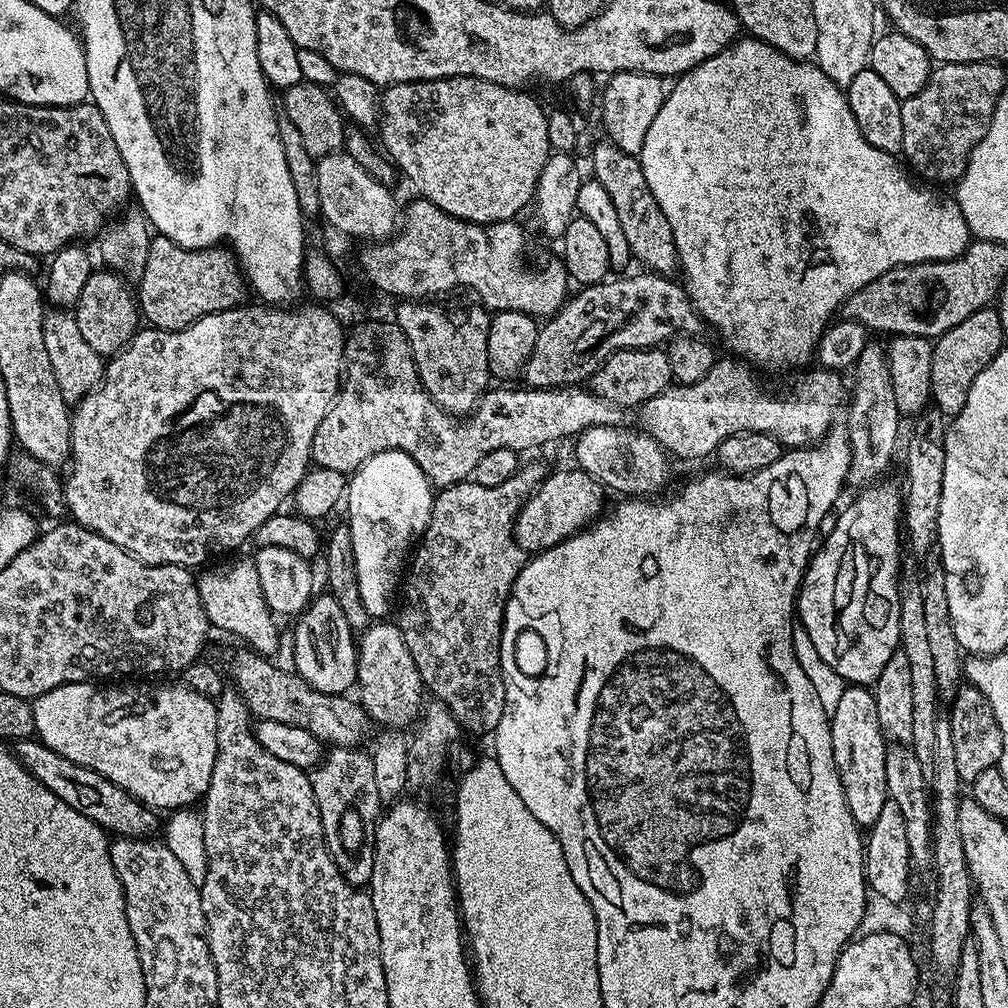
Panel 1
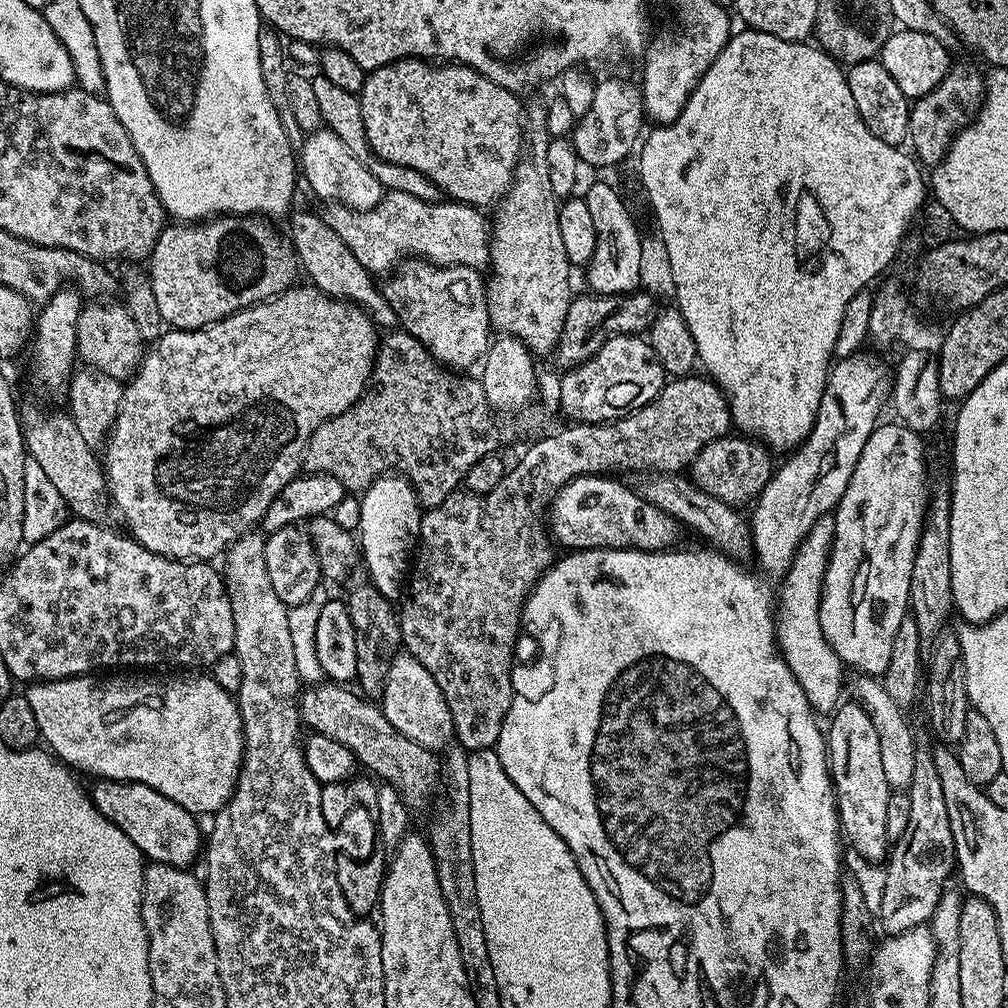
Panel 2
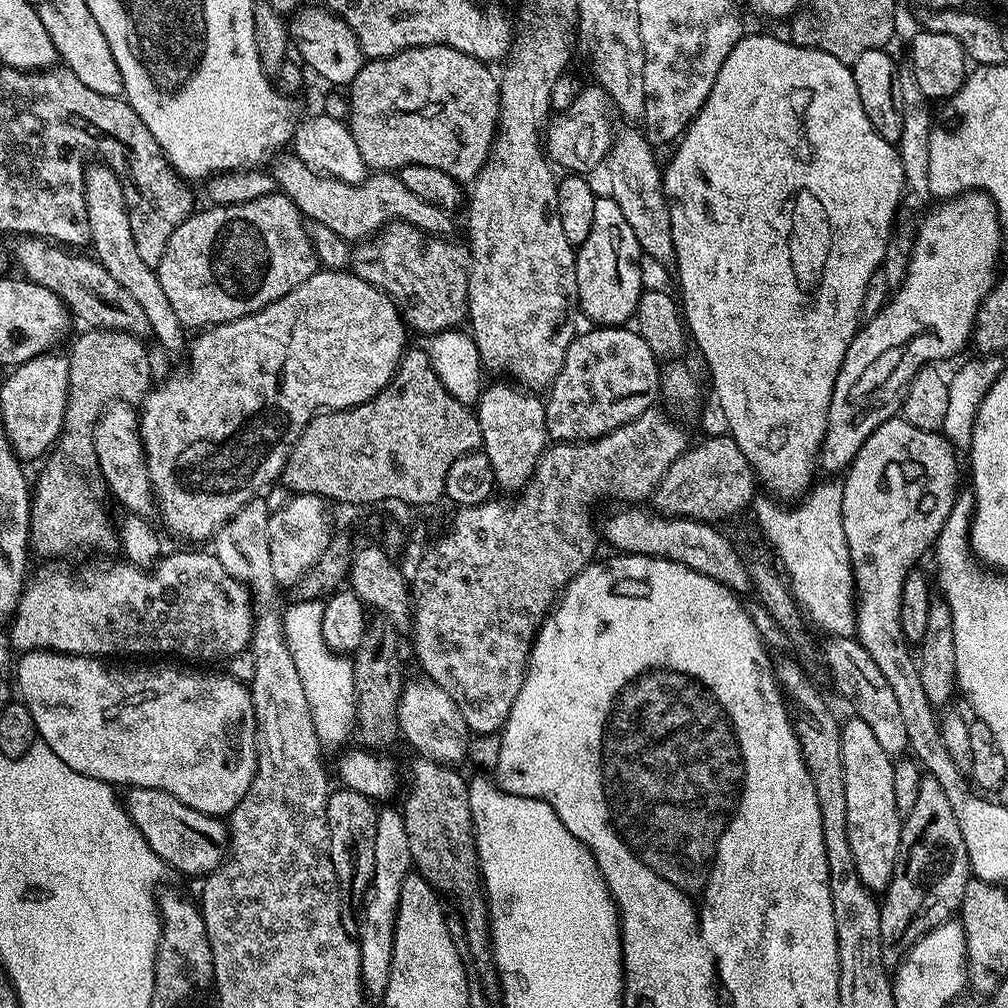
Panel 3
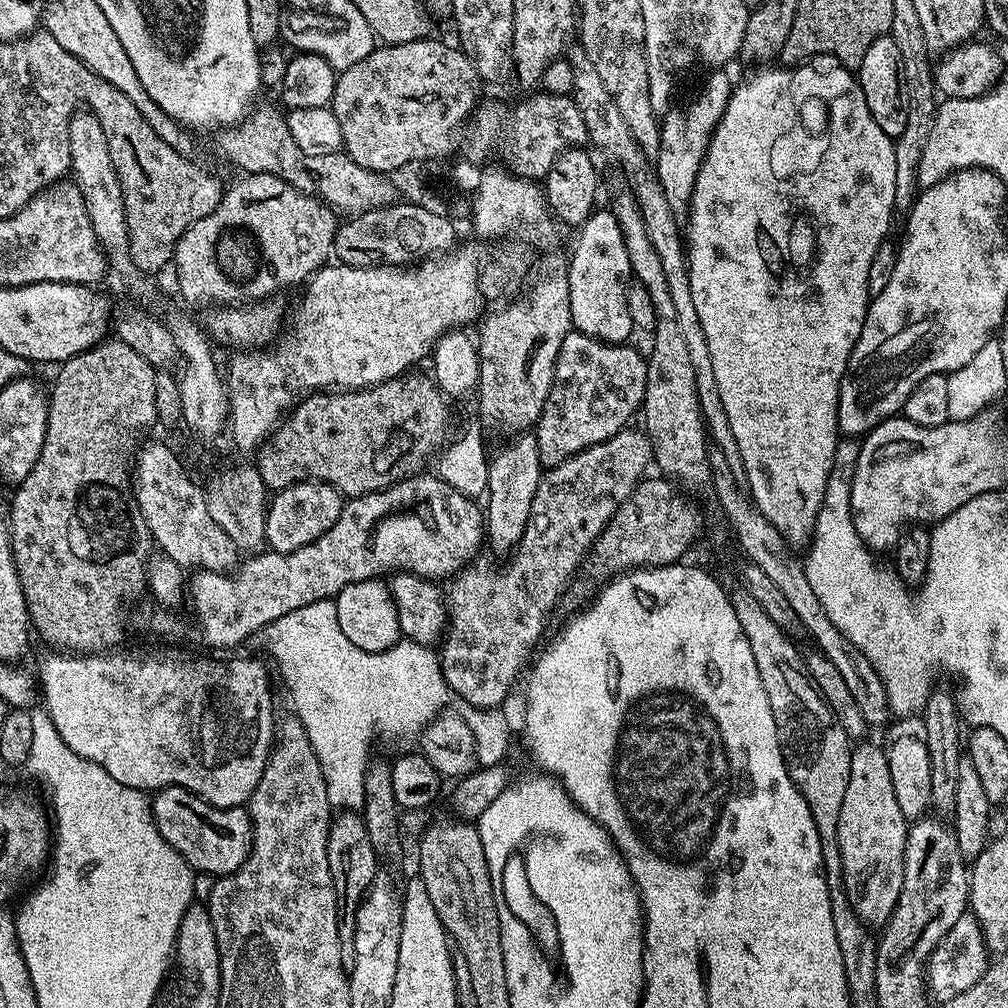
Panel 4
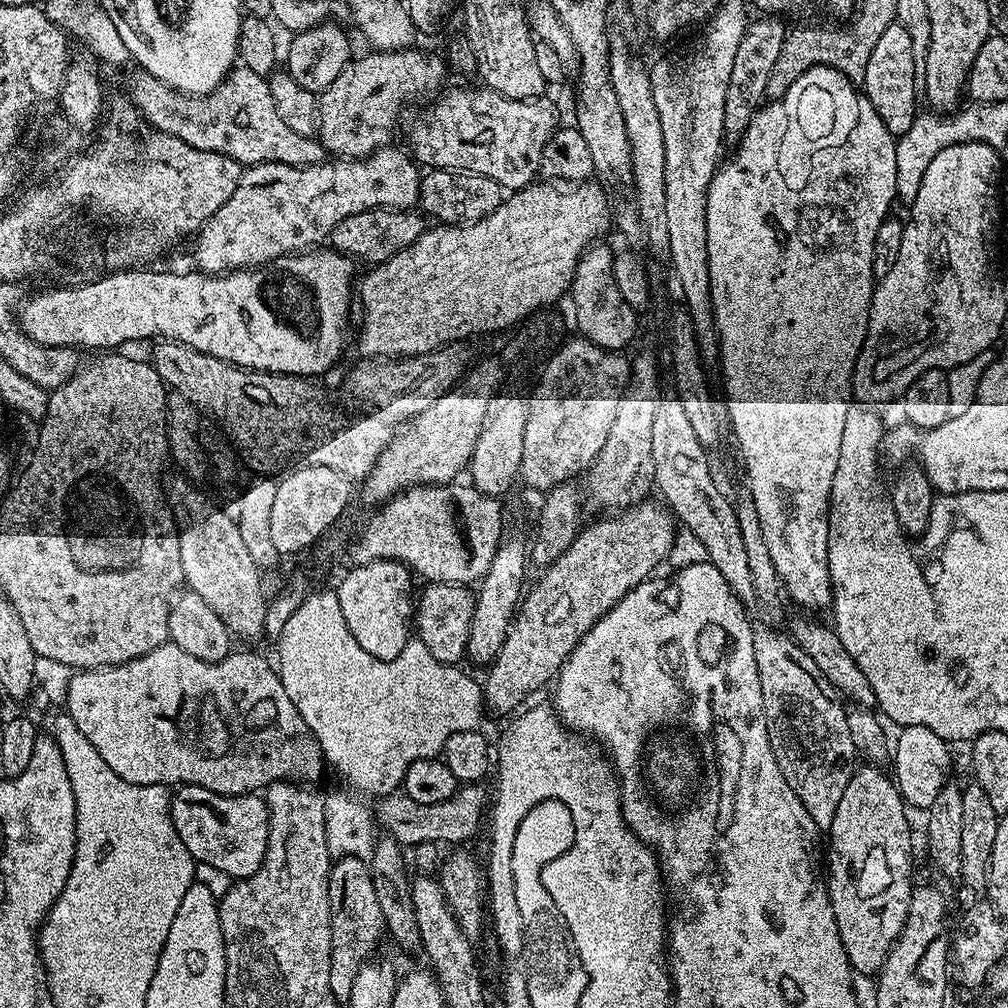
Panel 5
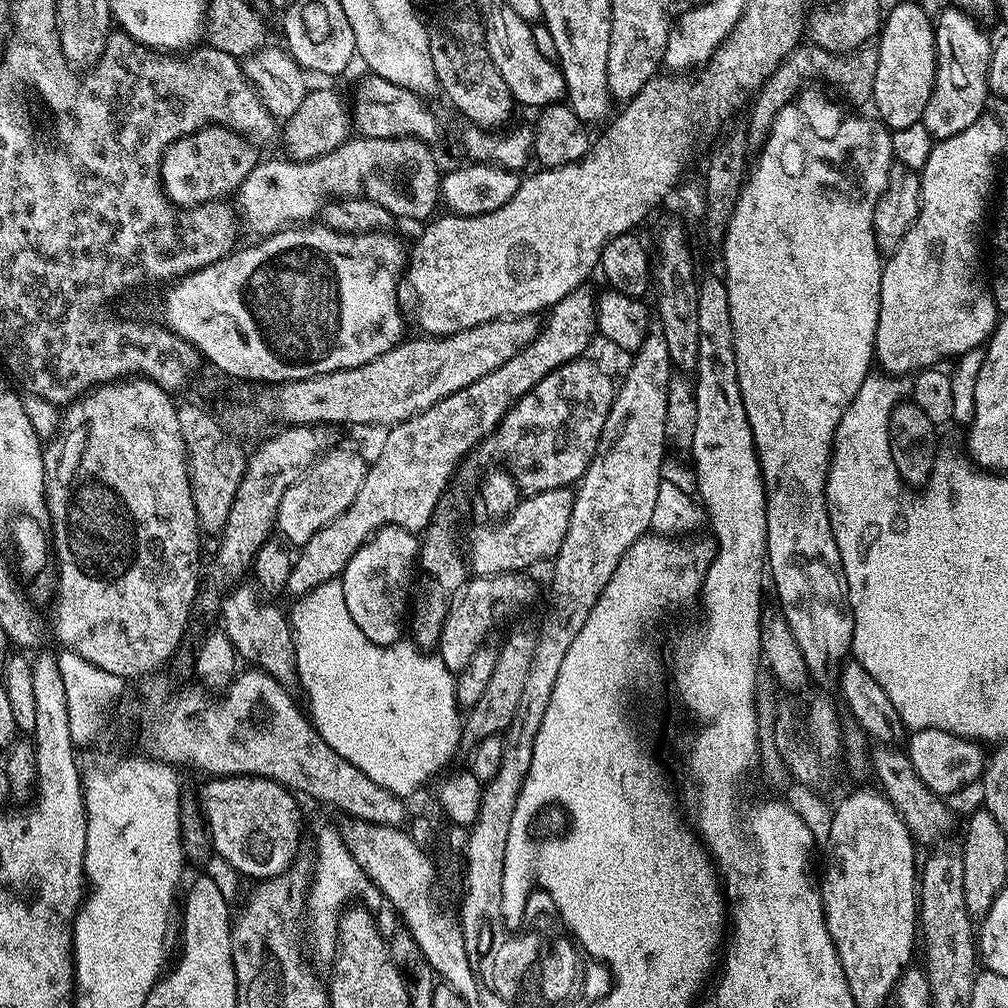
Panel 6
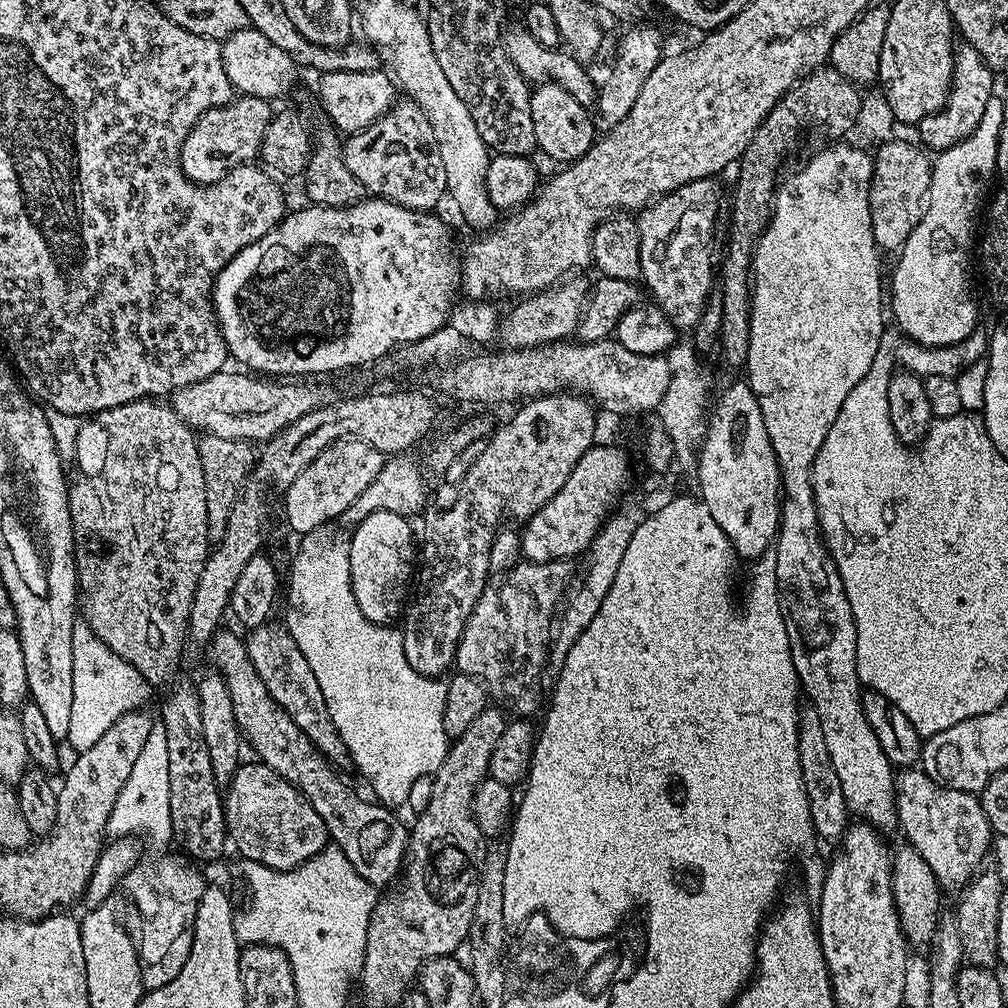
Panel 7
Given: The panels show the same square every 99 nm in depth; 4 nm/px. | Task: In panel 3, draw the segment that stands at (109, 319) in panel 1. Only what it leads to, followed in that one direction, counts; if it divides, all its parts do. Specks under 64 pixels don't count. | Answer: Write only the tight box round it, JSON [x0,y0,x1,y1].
[30,330,154,558]

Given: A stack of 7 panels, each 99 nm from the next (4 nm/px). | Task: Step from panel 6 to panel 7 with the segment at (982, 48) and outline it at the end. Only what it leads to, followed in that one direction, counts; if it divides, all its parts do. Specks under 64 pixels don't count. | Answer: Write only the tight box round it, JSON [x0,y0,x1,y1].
[920,43,994,154]

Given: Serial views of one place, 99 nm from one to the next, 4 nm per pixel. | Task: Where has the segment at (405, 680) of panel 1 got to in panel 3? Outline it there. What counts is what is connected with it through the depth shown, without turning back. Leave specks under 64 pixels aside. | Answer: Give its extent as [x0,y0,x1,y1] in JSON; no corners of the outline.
[397,681,470,766]

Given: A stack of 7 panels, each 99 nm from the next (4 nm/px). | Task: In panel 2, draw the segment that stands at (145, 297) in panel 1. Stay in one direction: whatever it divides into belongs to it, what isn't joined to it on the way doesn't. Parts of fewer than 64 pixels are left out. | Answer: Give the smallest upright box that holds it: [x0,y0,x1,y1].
[146,215,298,330]

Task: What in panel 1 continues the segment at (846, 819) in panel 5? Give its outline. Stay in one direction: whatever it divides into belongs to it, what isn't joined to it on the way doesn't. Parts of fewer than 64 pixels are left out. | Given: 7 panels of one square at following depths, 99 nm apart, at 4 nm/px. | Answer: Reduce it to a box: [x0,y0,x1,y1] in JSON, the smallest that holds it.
[830,686,889,830]

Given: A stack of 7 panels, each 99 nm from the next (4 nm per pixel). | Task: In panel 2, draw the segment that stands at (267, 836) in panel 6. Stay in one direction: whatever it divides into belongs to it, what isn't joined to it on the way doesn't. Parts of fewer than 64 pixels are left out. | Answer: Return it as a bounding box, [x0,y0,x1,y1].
[90,779,202,868]

